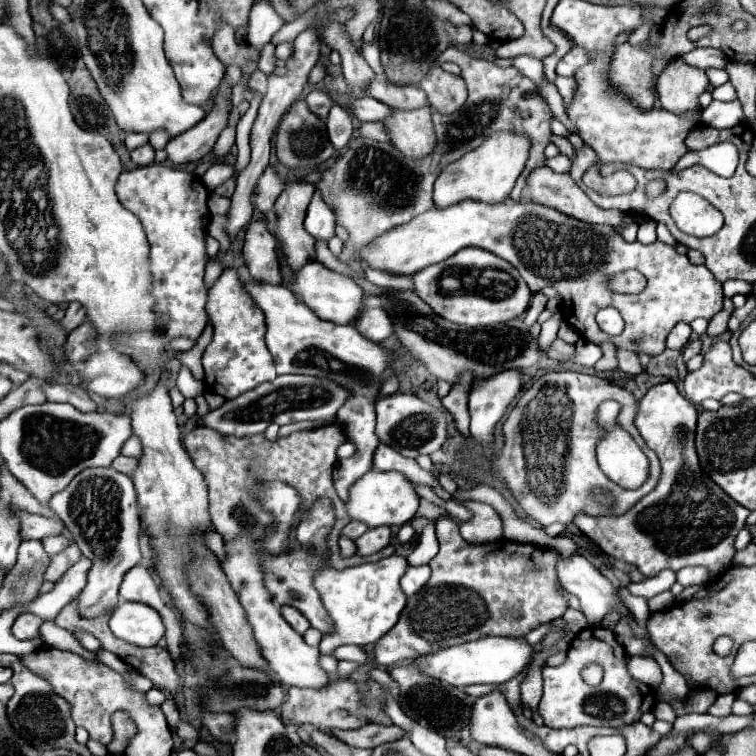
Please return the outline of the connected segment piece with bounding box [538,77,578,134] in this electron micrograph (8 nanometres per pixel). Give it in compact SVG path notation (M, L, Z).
M544 77L541 85L538 87L538 92L546 99L556 119L562 122L572 134L577 134L578 132L566 115L563 100L557 87Z

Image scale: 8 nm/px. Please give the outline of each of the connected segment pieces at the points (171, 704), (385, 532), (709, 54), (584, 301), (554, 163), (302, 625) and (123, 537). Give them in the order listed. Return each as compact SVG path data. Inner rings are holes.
M168 697L160 707L162 707L164 715L166 715L168 725L176 725L176 723L178 723L178 719L180 719L180 713L178 713L178 707L176 707L176 701Z
M378 527L378 529L368 529L362 537L358 537L356 541L356 555L368 557L378 553L380 549L384 549L390 543L392 535L390 535L390 527Z
M694 49L686 55L682 55L682 59L692 65L692 67L698 67L698 69L724 69L726 67L726 57L722 51L718 49Z
M464 199L462 203L444 209L434 207L414 217L410 223L390 229L386 235L374 239L362 253L362 259L368 267L380 271L414 275L432 263L448 259L464 247L486 249L518 267L532 293L538 293L544 287L554 287L562 297L562 313L570 319L568 325L596 345L612 341L616 347L636 353L660 355L666 337L676 323L692 323L698 317L710 321L722 309L722 283L704 265L692 265L688 257L676 253L674 247L660 241L650 245L640 241L628 243L610 225L588 225L552 207L530 201L506 199L490 205ZM616 269L640 271L648 281L646 289L638 295L610 291L608 279L616 275ZM608 305L620 309L626 321L626 329L618 337L602 333L594 319L597 311Z
M556 155L554 159L548 159L548 167L554 169L554 171L570 171L572 167L572 161L566 157L566 155Z
M284 605L280 611L282 611L284 619L286 619L286 621L288 621L300 635L304 635L304 633L308 631L310 623L308 623L308 619L306 619L298 609L294 609L292 605Z
M90 467L78 473L64 491L50 499L50 509L54 509L56 515L66 523L82 555L92 561L92 567L88 571L88 583L74 597L78 613L86 619L94 619L112 611L120 601L118 589L126 571L130 571L142 559L138 543L140 517L138 503L134 499L132 479L112 467Z

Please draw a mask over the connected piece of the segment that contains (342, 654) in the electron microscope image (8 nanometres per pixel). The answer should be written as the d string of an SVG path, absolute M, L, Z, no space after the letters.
M342 645L334 651L334 657L338 661L340 659L348 659L348 661L356 661L356 663L368 663L370 661L370 655L358 645Z

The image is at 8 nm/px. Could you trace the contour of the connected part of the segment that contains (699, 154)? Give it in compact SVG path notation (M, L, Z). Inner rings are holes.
M724 141L724 143L716 143L700 151L688 151L672 171L680 171L684 167L692 167L698 163L722 177L732 177L738 165L738 149L736 145Z

